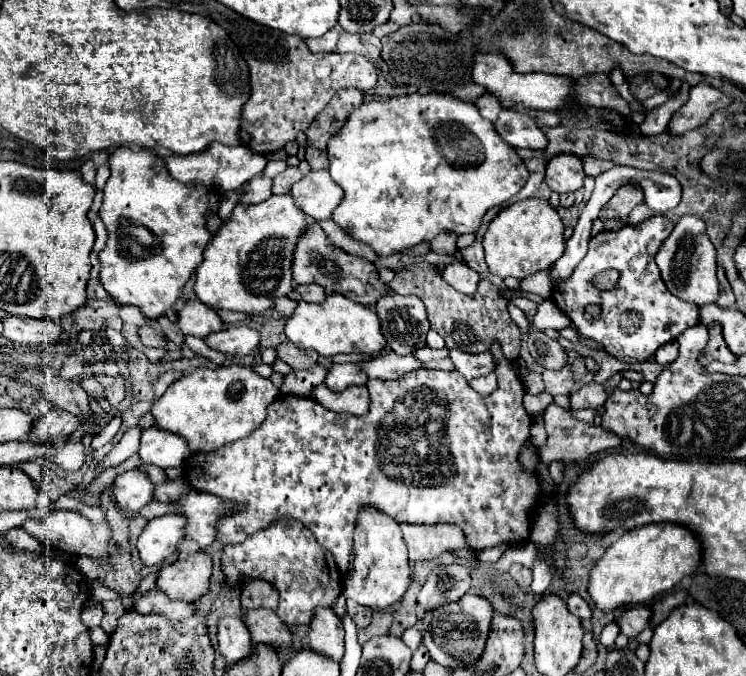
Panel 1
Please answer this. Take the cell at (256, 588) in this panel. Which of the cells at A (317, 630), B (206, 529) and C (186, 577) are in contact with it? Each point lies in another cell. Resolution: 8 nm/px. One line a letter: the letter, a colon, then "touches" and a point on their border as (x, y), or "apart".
A: apart
B: apart
C: apart

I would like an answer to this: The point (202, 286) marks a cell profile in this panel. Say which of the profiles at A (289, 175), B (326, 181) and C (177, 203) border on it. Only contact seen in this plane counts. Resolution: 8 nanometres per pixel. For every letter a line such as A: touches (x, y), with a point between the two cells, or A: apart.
A: touches (281, 194)
B: touches (299, 207)
C: touches (202, 254)

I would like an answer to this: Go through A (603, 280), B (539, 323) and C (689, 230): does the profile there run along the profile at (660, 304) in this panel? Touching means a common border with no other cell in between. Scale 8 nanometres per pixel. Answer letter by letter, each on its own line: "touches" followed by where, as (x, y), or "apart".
A: touches (598, 274)
B: touches (561, 310)
C: touches (661, 275)

